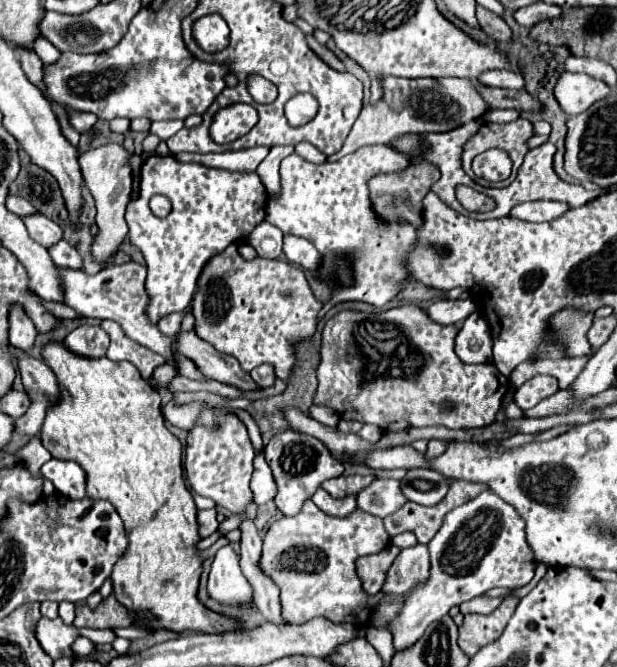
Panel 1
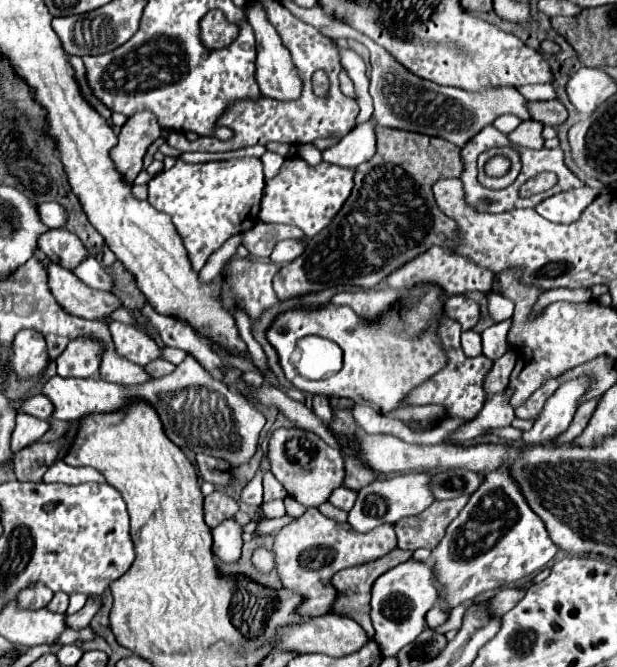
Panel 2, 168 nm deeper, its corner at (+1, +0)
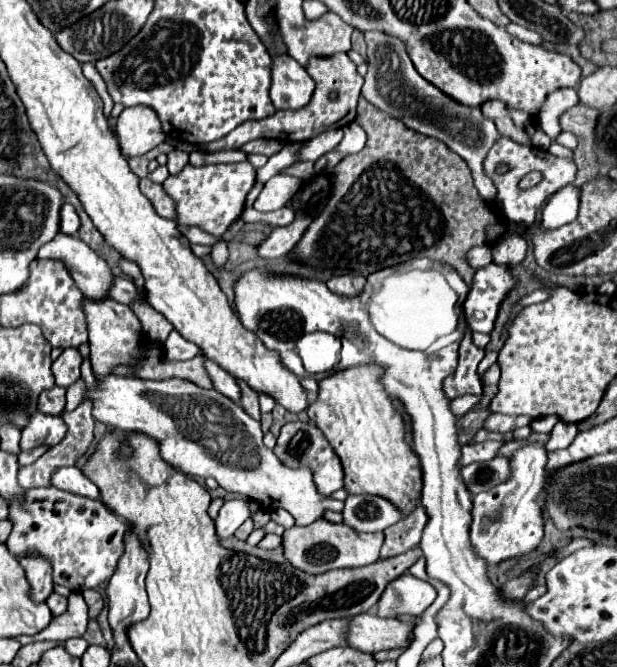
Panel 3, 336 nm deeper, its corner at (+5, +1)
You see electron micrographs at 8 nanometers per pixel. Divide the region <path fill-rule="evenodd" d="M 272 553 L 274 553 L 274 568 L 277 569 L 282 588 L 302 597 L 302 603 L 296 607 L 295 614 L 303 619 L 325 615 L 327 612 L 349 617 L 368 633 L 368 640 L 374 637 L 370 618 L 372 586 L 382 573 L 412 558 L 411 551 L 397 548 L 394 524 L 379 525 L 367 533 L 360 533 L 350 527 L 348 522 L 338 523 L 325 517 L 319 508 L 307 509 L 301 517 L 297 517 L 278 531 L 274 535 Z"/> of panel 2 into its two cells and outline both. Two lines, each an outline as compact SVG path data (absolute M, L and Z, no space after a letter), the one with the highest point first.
M309 508L274 535L272 553L282 588L302 597L295 614L306 619L332 612L337 600L337 591L331 583L333 575L347 567L376 560L396 548L394 524L379 525L367 533L360 533L350 527L348 522L338 523L325 517L319 508Z
M396 548L378 557L376 560L364 562L364 564L361 565L354 565L354 567L347 567L347 569L342 569L337 572L337 574L333 575L333 578L331 578L334 590L337 591L337 600L333 604L332 612L337 615L349 617L353 619L353 621L356 621L356 623L359 623L359 625L363 627L363 630L368 633L368 640L372 640L374 637L374 628L370 618L372 586L382 573L385 573L388 569L392 569L395 565L400 565L403 561L408 561L411 558L411 551Z

